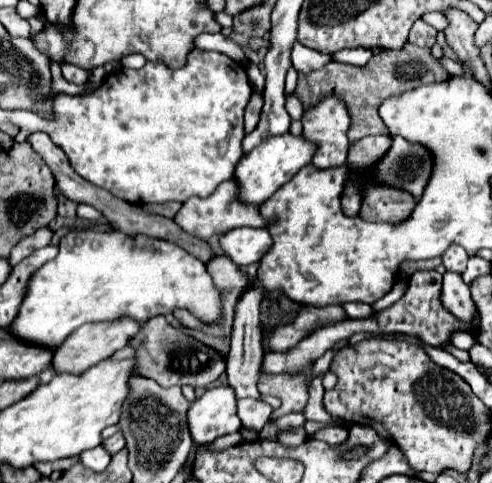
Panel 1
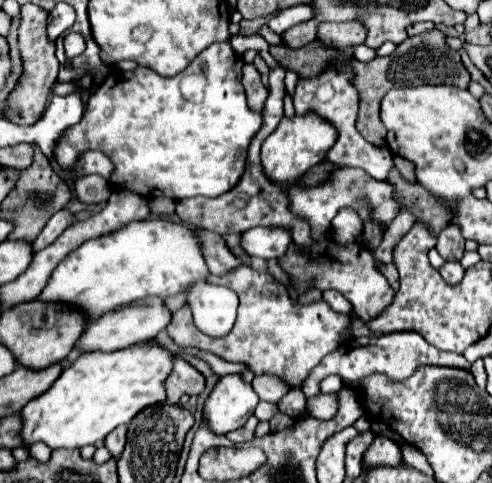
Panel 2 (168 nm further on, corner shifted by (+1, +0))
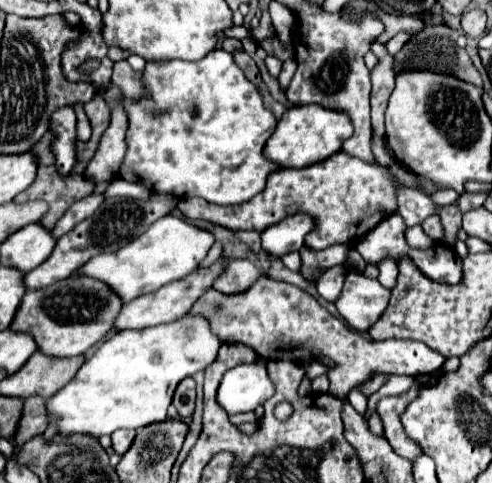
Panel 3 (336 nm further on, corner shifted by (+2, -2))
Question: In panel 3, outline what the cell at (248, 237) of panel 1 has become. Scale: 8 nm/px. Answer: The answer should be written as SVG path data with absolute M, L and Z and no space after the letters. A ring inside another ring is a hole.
M294 214L262 232L262 250L270 256L282 258L288 252L304 246L304 236L314 228L314 222L306 214Z

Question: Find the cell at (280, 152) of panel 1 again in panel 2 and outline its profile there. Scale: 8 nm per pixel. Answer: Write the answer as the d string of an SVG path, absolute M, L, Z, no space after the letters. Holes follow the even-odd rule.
M309 112L307 116L295 114L293 118L283 118L275 132L261 146L261 162L267 178L271 178L277 184L289 184L291 180L305 174L311 166L323 162L323 156L329 152L335 140L337 140L335 128L331 128L327 120L319 120L315 112L313 114Z

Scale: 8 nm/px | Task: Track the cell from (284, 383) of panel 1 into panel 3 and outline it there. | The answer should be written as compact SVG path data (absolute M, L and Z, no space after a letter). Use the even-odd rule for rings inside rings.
M260 276L250 290L240 294L222 294L208 288L194 302L188 314L202 314L222 342L244 344L266 360L292 360L304 364L318 358L330 358L336 367L327 374L330 380L328 392L335 396L348 396L358 382L364 382L380 372L420 376L432 374L444 364L444 358L434 354L434 350L430 350L424 342L366 340L360 332L346 328L342 320L334 318L326 308L322 308L314 296L294 284L278 282L270 276Z

